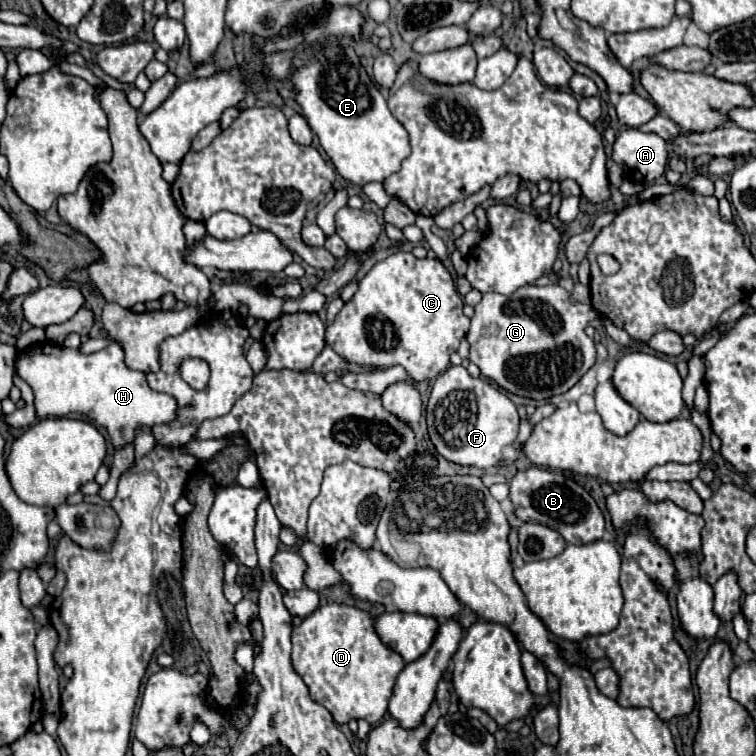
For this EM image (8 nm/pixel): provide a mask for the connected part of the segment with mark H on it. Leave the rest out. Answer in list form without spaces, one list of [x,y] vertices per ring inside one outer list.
[[[43,342],[17,354],[15,374],[33,388],[39,418],[87,414],[107,430],[115,450],[131,444],[137,430],[175,418],[175,398],[151,392],[145,374],[129,370],[123,364],[123,350],[119,344],[109,344],[99,352],[83,354],[79,348]]]

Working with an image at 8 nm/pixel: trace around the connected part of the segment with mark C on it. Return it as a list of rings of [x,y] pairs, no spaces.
[[[395,252],[383,262],[377,262],[365,278],[359,282],[357,292],[335,320],[325,330],[327,344],[349,362],[357,364],[375,364],[383,370],[401,364],[415,382],[431,380],[437,374],[445,372],[451,362],[449,356],[459,348],[461,338],[465,338],[469,328],[469,318],[463,314],[463,300],[455,292],[455,284],[447,268],[435,258],[415,258],[411,252]]]

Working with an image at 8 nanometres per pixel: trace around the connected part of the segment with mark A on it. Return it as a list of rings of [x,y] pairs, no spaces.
[[[627,128],[617,136],[611,158],[623,168],[625,180],[651,184],[663,176],[669,150],[659,134],[645,134],[637,128]]]

